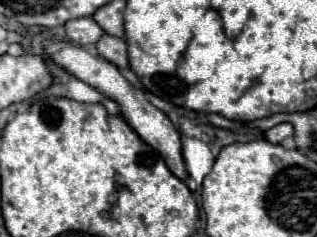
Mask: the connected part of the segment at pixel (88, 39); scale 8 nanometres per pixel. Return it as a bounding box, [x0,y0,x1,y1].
[65,17,103,47]

